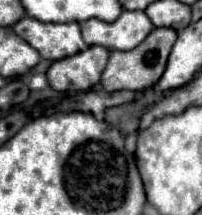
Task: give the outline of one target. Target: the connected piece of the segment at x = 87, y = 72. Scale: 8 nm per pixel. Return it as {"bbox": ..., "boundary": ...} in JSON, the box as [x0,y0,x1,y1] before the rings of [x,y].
{"bbox":[47,45,109,93],"boundary":[[[97,45],[75,53],[73,57],[59,59],[47,71],[49,85],[59,93],[89,91],[93,85],[99,83],[107,59],[109,51]]]}

